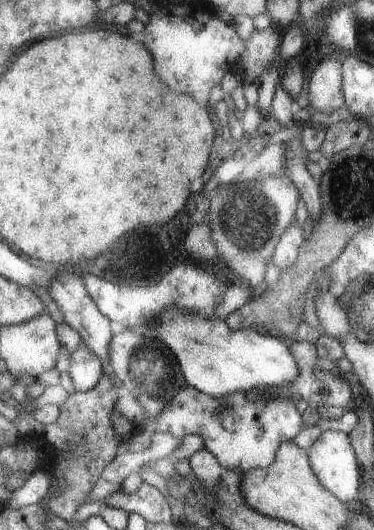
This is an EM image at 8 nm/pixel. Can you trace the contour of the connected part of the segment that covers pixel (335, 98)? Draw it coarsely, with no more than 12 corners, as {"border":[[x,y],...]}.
{"border":[[324,58],[308,78],[308,105],[342,110],[340,62]]}

